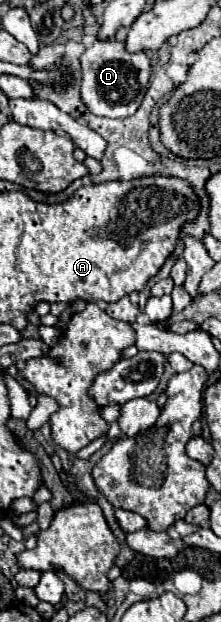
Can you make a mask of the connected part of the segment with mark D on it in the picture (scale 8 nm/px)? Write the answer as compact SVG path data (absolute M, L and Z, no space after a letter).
M97 40L81 54L81 100L95 116L127 118L139 108L151 74L151 62L145 52L127 54L123 42Z

